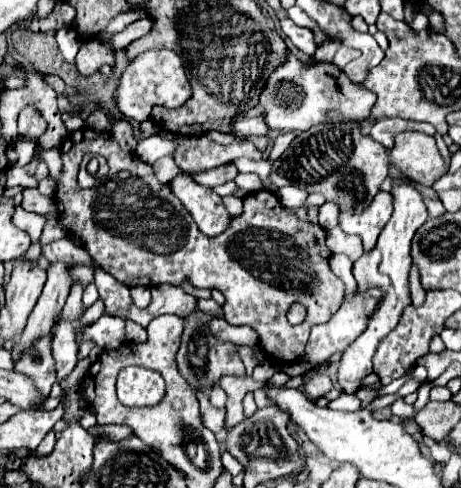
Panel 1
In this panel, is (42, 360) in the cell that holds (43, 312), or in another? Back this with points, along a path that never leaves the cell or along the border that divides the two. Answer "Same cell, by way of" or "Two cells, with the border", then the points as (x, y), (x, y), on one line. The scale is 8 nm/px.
Two cells, with the border (15, 363), (18, 362), (22, 354), (33, 343), (38, 342), (40, 338), (43, 338), (43, 335), (50, 333)

